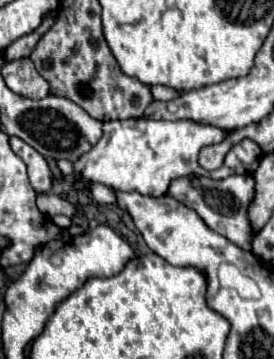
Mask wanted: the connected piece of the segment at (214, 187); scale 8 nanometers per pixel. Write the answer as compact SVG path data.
M230 175L222 181L210 181L206 177L184 177L182 181L174 181L174 185L170 185L168 195L192 207L206 221L206 225L210 225L210 229L222 233L234 245L238 245L244 251L252 251L252 241L256 237L256 231L252 229L248 217L250 203L256 195L252 175Z

